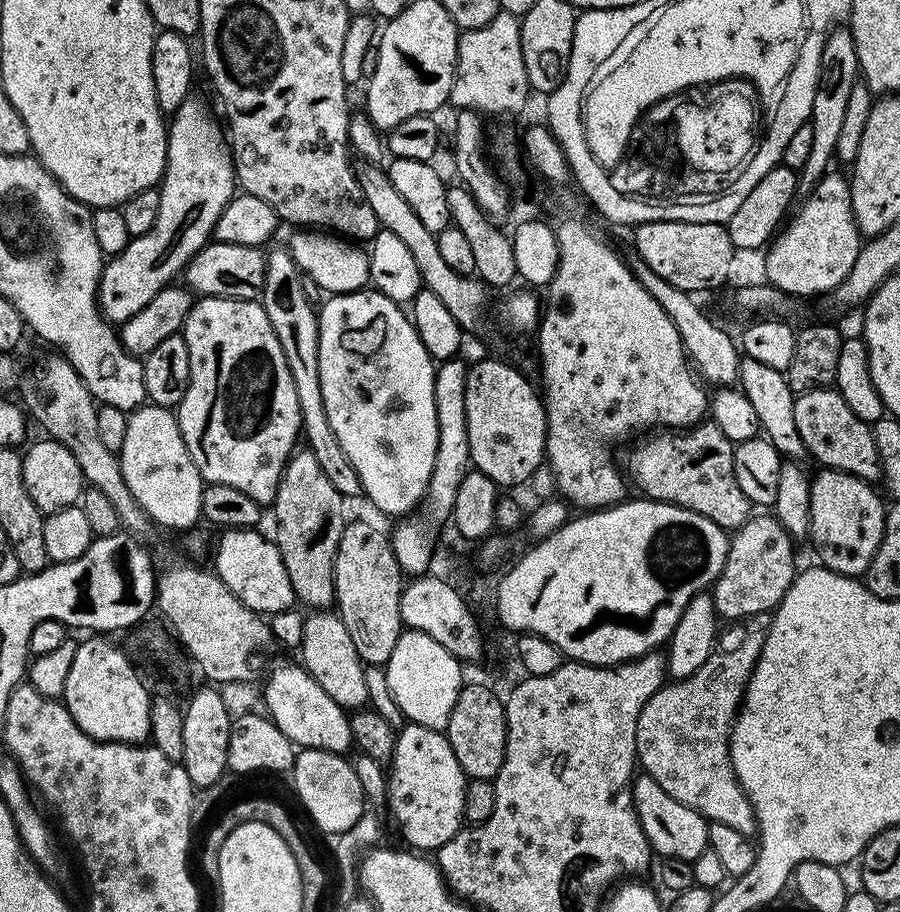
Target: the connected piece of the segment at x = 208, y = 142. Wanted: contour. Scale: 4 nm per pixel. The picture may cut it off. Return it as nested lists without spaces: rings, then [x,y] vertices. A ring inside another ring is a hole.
[[[190,98],[186,102],[182,102],[182,106],[178,106],[176,112],[171,113],[170,123],[168,124],[168,149],[166,150],[166,166],[164,167],[164,178],[159,185],[160,201],[158,202],[158,218],[154,218],[154,226],[150,226],[150,230],[146,230],[146,234],[134,236],[129,239],[127,246],[116,256],[111,257],[105,263],[104,269],[100,271],[100,291],[98,293],[98,303],[100,306],[100,314],[113,326],[125,324],[130,318],[134,318],[134,314],[138,314],[138,310],[142,310],[142,306],[146,306],[146,302],[150,302],[150,298],[154,298],[154,294],[158,294],[158,290],[169,287],[173,283],[175,276],[179,277],[187,268],[189,262],[194,258],[194,254],[198,254],[198,250],[202,250],[213,239],[216,223],[218,218],[222,218],[222,210],[226,210],[226,206],[232,200],[234,193],[237,191],[236,169],[232,162],[232,154],[230,151],[229,141],[226,139],[225,129],[208,113],[208,108],[202,101],[197,98]]]

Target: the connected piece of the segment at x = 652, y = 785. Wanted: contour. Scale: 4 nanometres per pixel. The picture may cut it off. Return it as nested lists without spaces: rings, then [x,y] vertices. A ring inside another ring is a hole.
[[[640,774],[633,779],[632,801],[642,822],[642,830],[657,857],[677,856],[683,860],[693,861],[698,858],[698,854],[709,848],[709,821],[690,810],[690,806],[682,806],[682,802],[670,798],[670,794],[666,794],[666,790],[662,790],[662,786],[654,782],[654,778]]]

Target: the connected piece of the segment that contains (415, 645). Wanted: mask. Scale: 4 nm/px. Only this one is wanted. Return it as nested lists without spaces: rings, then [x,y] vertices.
[[[401,631],[398,646],[394,646],[394,654],[390,654],[384,673],[386,682],[390,682],[390,694],[394,694],[394,702],[398,702],[405,721],[427,728],[447,729],[454,702],[458,702],[458,694],[466,683],[460,668],[463,668],[461,661],[452,657],[446,646],[434,642],[430,634]]]

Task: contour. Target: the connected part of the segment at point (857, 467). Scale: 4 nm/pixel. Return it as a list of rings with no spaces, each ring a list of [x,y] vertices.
[[[835,387],[799,393],[794,402],[794,422],[798,425],[798,434],[806,446],[808,456],[816,459],[817,465],[869,482],[881,479],[880,459],[878,448],[874,446],[872,425],[856,417],[854,410],[846,406],[846,400]]]

